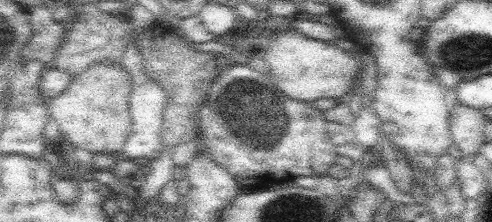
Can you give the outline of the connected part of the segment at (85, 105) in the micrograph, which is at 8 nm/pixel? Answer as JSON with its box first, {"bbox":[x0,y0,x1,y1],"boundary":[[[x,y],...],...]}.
{"bbox":[47,64,132,154],"boundary":[[[93,64],[82,74],[75,76],[70,86],[59,97],[47,101],[51,120],[56,121],[59,132],[74,148],[87,149],[92,154],[118,154],[123,152],[125,142],[131,133],[132,117],[129,100],[132,92],[132,79],[124,65]]]}

